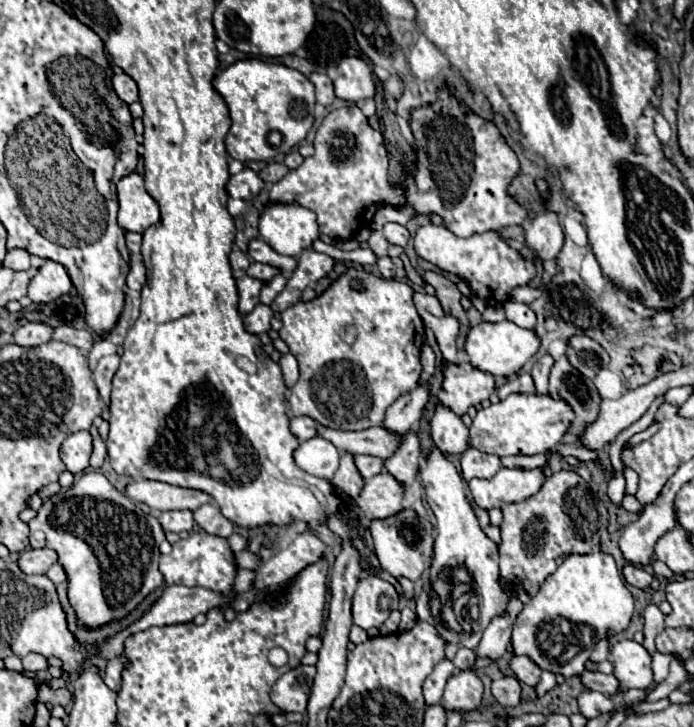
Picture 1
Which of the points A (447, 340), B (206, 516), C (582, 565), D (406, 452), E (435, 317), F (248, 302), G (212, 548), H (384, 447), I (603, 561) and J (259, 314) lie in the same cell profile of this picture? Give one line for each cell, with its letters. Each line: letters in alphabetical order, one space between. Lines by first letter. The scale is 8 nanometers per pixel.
A E
B
C I
D
F
G
H
J

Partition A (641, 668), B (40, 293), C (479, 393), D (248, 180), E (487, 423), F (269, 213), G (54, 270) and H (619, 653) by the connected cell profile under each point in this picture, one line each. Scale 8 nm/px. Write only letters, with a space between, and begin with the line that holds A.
A H
B G
C
D
E
F

